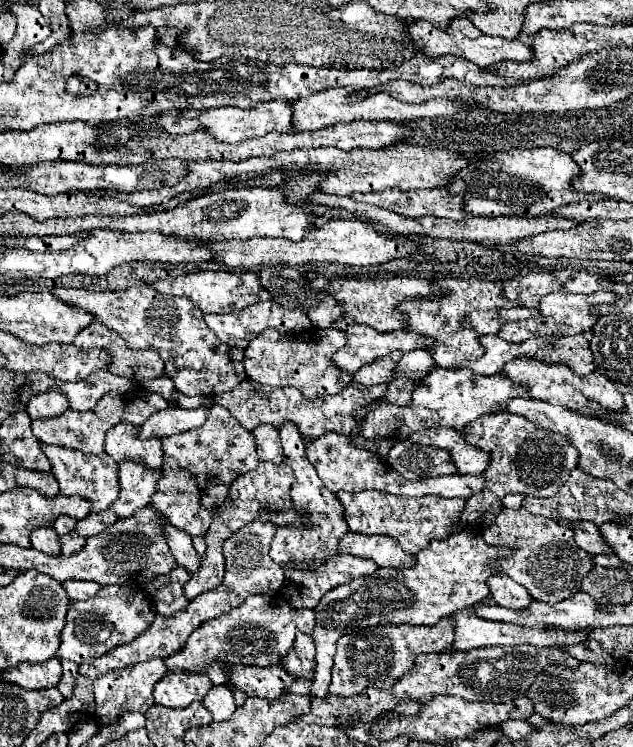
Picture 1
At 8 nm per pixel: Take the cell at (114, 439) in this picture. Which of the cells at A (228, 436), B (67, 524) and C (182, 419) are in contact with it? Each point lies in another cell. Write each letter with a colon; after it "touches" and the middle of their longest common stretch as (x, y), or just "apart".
A: touches (161, 447)
B: apart
C: touches (145, 439)

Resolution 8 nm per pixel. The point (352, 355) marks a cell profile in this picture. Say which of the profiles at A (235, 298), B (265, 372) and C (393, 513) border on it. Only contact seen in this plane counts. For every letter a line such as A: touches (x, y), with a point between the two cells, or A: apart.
A: apart
B: touches (336, 351)
C: apart

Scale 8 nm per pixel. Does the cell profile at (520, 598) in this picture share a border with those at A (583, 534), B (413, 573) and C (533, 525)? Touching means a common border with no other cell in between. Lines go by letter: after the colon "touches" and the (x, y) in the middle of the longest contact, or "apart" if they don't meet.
A: apart
B: touches (487, 583)
C: touches (521, 584)

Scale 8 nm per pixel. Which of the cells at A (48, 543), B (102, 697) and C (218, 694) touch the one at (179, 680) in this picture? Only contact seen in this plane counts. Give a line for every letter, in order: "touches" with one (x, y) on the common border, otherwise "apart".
A: apart
B: touches (154, 686)
C: touches (206, 693)

